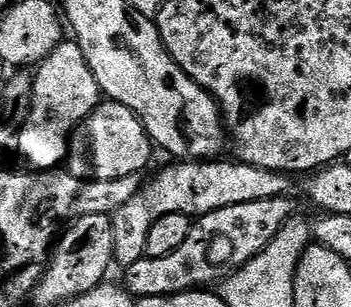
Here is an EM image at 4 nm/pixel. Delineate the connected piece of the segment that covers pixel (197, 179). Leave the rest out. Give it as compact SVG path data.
M178 161L175 167L166 167L154 180L147 182L138 195L128 201L112 218L114 221L114 258L119 268L136 265L136 261L146 258L148 232L160 217L168 213L180 213L197 217L207 215L228 205L240 205L248 201L275 199L289 192L289 174L253 167L241 161Z

